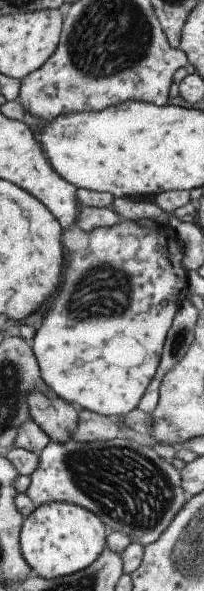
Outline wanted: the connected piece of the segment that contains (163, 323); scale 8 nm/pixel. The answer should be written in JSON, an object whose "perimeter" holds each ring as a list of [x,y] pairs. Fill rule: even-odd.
{"perimeter":[[[134,220],[121,221],[118,224],[114,224],[114,226],[110,226],[110,228],[92,228],[87,233],[87,236],[88,244],[86,248],[82,252],[76,251],[74,254],[70,254],[70,260],[66,262],[66,268],[64,268],[62,286],[60,286],[50,310],[44,314],[40,328],[34,332],[34,336],[29,343],[40,370],[40,378],[42,378],[42,382],[51,391],[52,395],[58,396],[66,404],[76,404],[83,410],[115,419],[137,408],[142,394],[144,394],[150,380],[155,376],[166,334],[187,289],[187,271],[182,268],[184,246],[178,240],[178,236],[172,233],[167,226],[157,224],[156,229],[152,229],[147,226],[141,226]]]}

